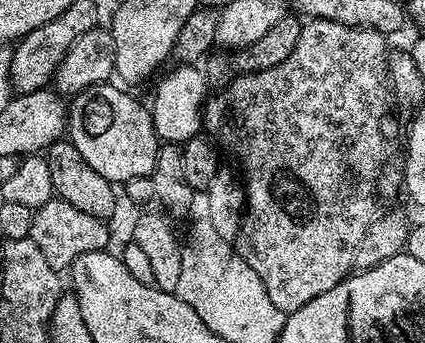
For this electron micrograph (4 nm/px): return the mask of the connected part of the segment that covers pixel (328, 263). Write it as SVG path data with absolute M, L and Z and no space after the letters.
M306 19L301 25L299 42L295 42L295 50L291 50L291 54L287 54L287 58L283 58L279 66L271 66L271 70L245 73L226 88L210 95L203 109L204 127L223 153L223 163L217 169L217 177L210 182L207 189L207 219L239 253L243 262L247 262L247 266L251 266L255 274L259 274L263 286L267 286L267 298L271 298L271 302L275 302L275 306L279 306L283 313L295 312L299 310L299 306L307 306L311 298L327 294L327 290L339 286L341 281L354 271L355 250L359 250L363 234L367 234L367 230L378 215L379 173L382 171L381 163L385 160L385 151L389 148L388 142L385 141L385 111L389 108L389 100L391 101L391 84L387 79L391 52L390 49L385 49L385 40L386 37L374 28L347 26L343 22L330 20Z

